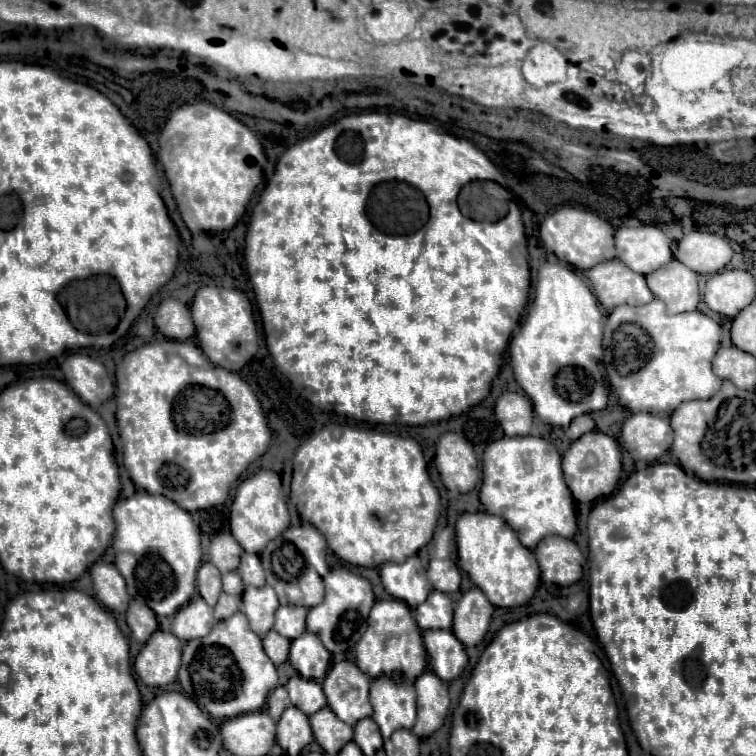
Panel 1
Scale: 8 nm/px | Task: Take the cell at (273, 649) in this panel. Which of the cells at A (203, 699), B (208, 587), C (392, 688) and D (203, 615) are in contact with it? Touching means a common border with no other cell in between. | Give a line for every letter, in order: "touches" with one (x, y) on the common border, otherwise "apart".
A: touches (270, 659)
B: apart
C: apart
D: apart

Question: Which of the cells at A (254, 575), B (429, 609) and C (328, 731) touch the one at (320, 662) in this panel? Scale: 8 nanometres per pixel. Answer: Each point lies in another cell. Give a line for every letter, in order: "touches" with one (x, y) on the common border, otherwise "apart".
A: apart
B: apart
C: apart

